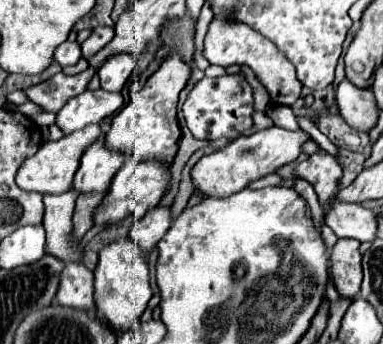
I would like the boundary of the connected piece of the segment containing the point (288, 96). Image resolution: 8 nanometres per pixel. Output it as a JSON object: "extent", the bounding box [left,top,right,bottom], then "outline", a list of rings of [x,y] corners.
{"extent":[203,18,301,106],"outline":[[[213,18],[209,32],[205,36],[205,50],[203,56],[209,60],[209,64],[217,64],[217,66],[249,66],[257,80],[265,86],[265,90],[269,92],[271,100],[279,106],[291,106],[299,96],[301,96],[301,82],[295,76],[295,66],[285,58],[285,54],[273,46],[273,42],[269,42],[265,36],[257,34],[255,30],[251,30],[245,24],[237,24],[237,22],[225,22],[223,18]]]}

